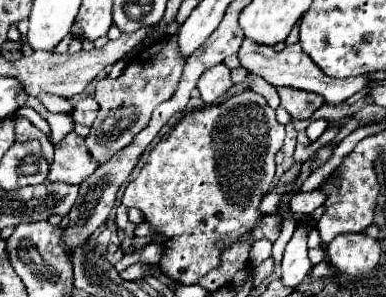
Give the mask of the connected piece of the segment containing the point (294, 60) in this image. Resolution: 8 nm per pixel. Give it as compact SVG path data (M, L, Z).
M243 41L239 53L237 53L241 67L245 67L249 73L263 77L267 83L275 85L275 87L293 87L293 89L303 89L303 91L311 91L317 95L323 95L327 103L343 103L345 99L349 99L351 95L355 95L357 91L361 91L363 87L369 85L369 79L365 75L359 77L345 77L345 79L333 79L327 77L313 61L311 57L301 49L299 43L295 45L287 45L283 51L275 51L273 47L267 45L255 45L255 41Z

